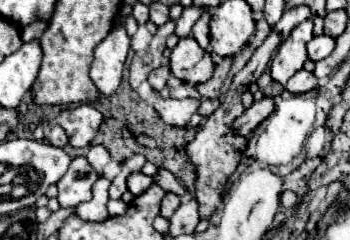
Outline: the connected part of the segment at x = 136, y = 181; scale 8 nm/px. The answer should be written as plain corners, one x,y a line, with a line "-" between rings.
135,172
135,174
131,174
131,176
127,178
127,188
129,188
129,192
135,194
135,196
143,194
151,184
153,184
153,178
149,178
149,176
141,174
141,172

